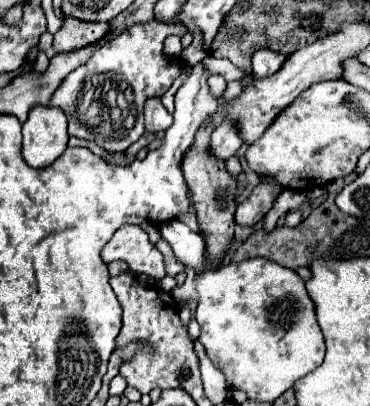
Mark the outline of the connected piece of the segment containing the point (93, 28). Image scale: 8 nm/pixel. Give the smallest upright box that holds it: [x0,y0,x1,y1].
[53,16,107,52]

